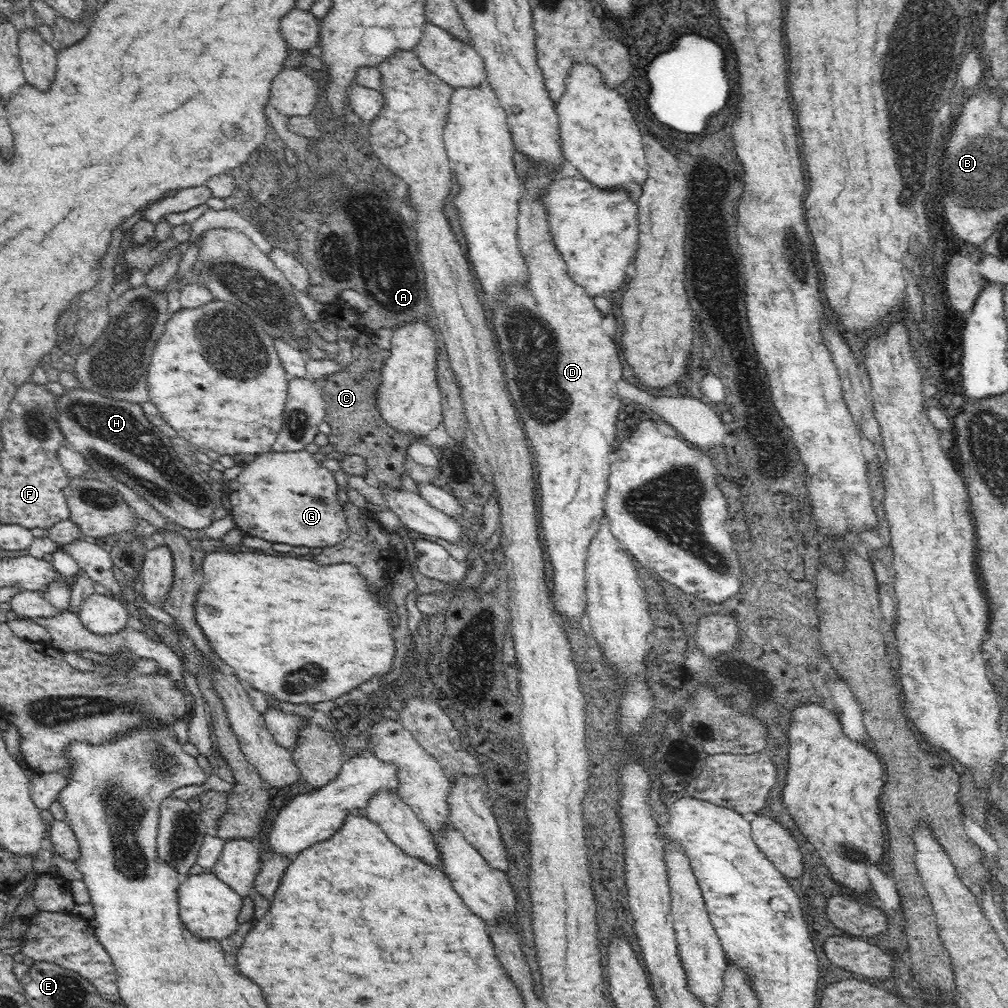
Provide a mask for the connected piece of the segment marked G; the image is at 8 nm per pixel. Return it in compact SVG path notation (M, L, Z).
M274 450L249 454L240 458L238 478L228 482L222 492L230 496L230 518L234 518L237 529L245 535L256 535L272 544L307 546L312 550L337 545L346 540L349 526L343 506L338 502L336 492L340 486L330 470L320 466L306 450L279 453Z

